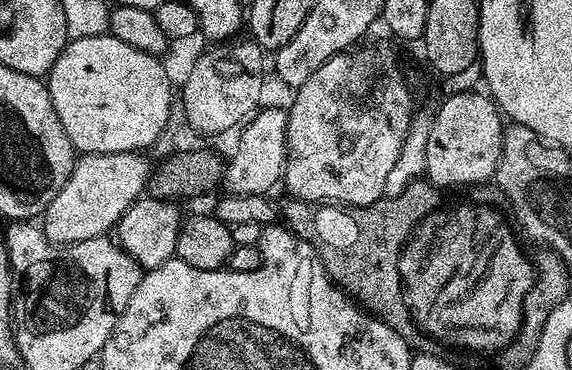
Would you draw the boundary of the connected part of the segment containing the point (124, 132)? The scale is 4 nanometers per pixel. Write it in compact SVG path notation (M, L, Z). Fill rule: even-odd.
M112 35L97 36L96 38L80 38L70 40L66 47L56 58L56 62L51 66L48 73L48 87L52 106L56 110L56 118L60 118L60 126L64 126L64 134L74 144L79 153L89 154L91 152L137 152L149 149L156 143L159 134L165 130L168 122L169 112L172 105L170 98L170 76L166 73L166 68L162 65L163 61L152 54L144 54L144 50L136 50L136 46L128 46L128 42L120 42L120 38Z

